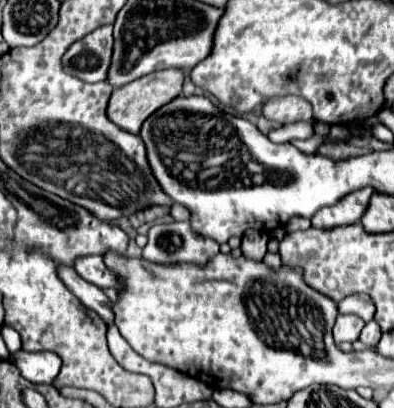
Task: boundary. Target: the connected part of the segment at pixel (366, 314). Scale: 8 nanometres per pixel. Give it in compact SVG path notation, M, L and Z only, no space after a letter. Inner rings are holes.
M355 294L355 296L347 296L345 300L339 302L339 314L357 314L361 316L365 322L373 320L373 314L375 314L375 304L361 296L361 294Z

